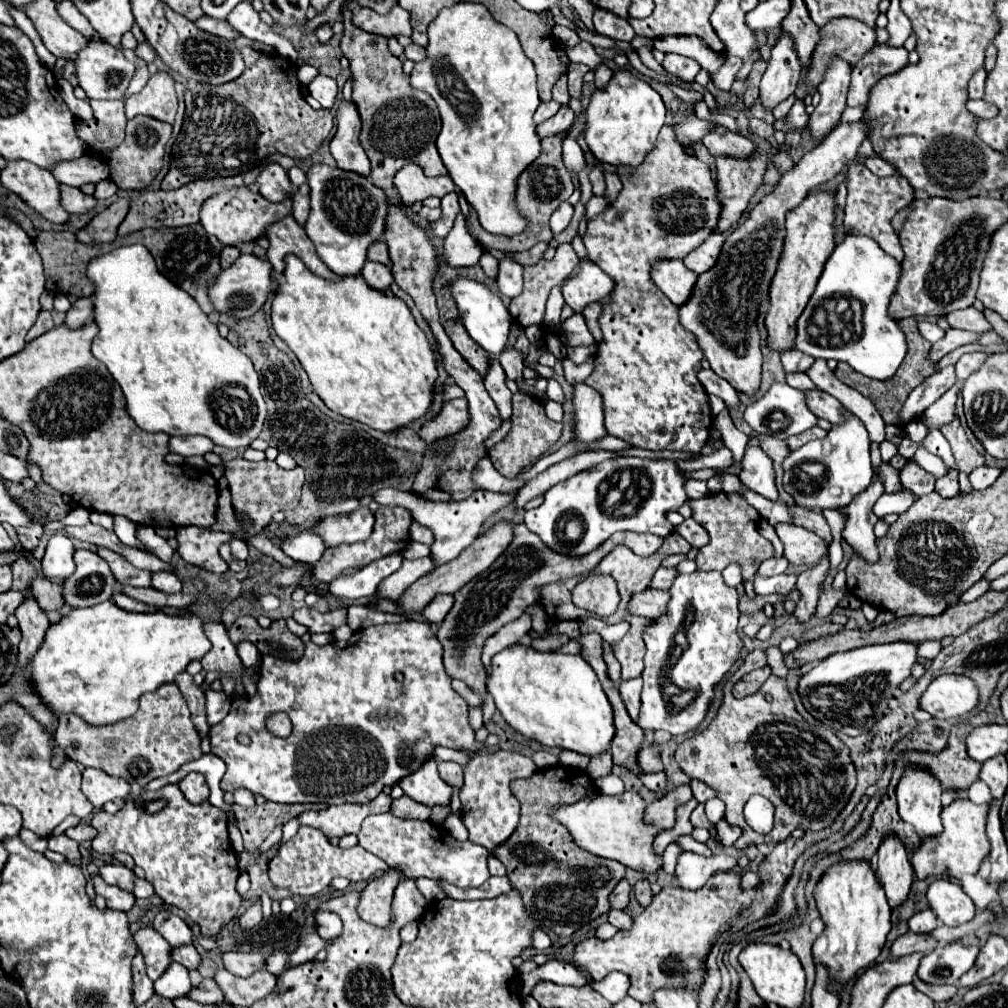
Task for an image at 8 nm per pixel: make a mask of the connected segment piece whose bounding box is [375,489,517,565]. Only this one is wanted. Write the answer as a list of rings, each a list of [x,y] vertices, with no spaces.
[[[383,489],[375,495],[375,501],[381,505],[401,505],[407,507],[413,513],[413,519],[419,521],[421,525],[429,527],[435,535],[435,543],[431,545],[431,557],[443,565],[451,559],[455,559],[461,551],[465,551],[481,533],[481,525],[495,515],[499,509],[503,509],[505,505],[513,503],[513,499],[517,497],[517,491],[513,493],[493,493],[493,491],[485,491],[485,489],[477,489],[473,491],[471,497],[463,499],[463,501],[451,501],[451,503],[441,503],[441,501],[423,501],[423,497],[407,493],[407,491],[397,491],[397,489]]]

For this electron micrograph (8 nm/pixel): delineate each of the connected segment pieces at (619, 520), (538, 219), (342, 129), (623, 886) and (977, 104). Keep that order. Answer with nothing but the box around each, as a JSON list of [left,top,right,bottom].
[[525,457,687,557],[467,137,575,251],[331,101,369,177],[609,879,631,909],[967,99,997,117]]

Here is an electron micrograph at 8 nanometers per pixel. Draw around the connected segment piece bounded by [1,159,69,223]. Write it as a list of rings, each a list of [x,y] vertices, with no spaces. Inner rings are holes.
[[[7,161],[1,169],[1,185],[17,193],[37,213],[53,223],[65,223],[69,213],[59,203],[59,181],[47,171],[29,161]]]

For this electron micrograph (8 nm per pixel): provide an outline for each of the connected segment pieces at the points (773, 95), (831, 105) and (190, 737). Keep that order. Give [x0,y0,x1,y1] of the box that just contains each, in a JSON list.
[[759,31,801,109],[809,55,851,137],[55,683,201,787]]

